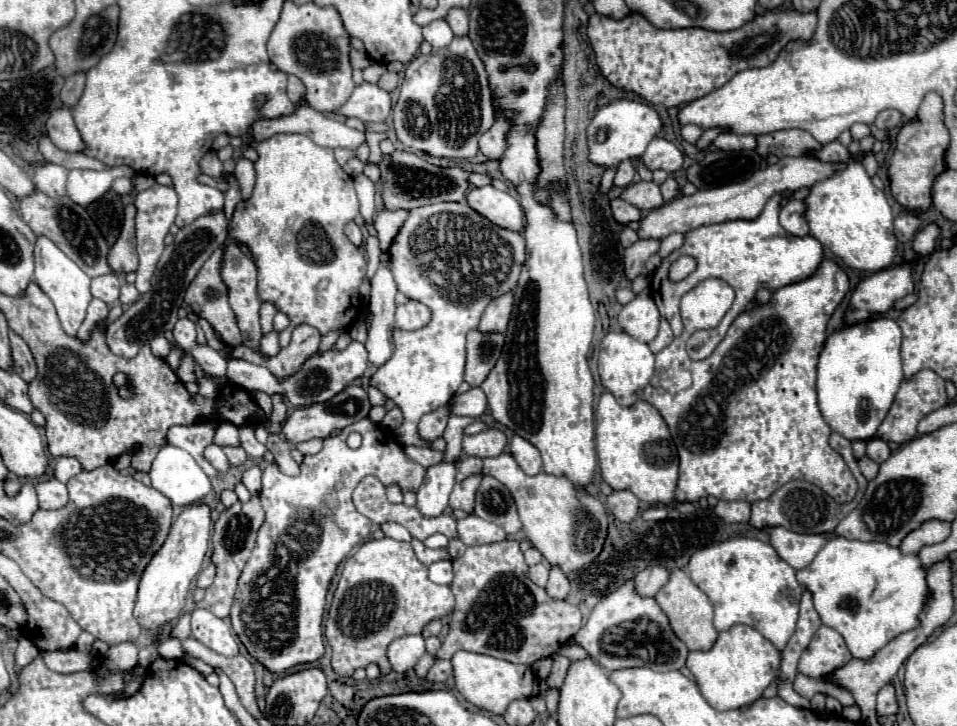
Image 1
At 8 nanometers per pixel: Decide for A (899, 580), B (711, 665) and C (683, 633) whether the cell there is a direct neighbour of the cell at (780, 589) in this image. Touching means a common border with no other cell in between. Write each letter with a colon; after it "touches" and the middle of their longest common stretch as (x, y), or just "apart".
A: touches (797, 580)
B: touches (757, 632)
C: touches (705, 596)

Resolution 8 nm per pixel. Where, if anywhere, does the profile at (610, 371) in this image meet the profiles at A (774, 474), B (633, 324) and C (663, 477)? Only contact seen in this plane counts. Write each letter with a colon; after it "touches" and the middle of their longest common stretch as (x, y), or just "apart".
A: touches (651, 376)
B: touches (635, 338)
C: touches (622, 404)

